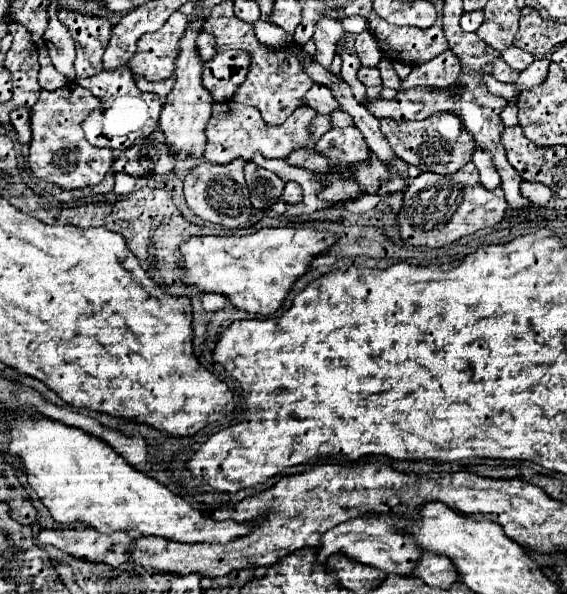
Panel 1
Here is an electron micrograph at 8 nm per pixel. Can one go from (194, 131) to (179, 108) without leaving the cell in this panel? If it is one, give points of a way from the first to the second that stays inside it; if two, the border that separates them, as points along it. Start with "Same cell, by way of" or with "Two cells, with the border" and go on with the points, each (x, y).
Same cell, by way of (188, 121)

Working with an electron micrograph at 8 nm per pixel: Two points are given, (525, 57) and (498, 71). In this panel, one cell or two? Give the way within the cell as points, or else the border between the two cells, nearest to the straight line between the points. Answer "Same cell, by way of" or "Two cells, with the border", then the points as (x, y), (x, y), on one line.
Two cells, with the border (501, 57), (505, 62), (507, 62), (507, 64), (509, 64), (509, 66), (511, 66), (511, 68), (518, 70), (520, 73)

